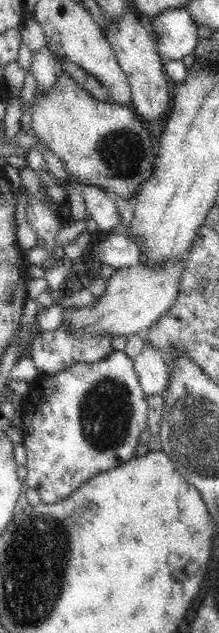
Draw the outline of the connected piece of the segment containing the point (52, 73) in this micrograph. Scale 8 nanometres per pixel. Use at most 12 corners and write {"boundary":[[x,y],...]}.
{"boundary":[[49,47],[33,53],[29,78],[37,94],[57,82],[60,66]]}

